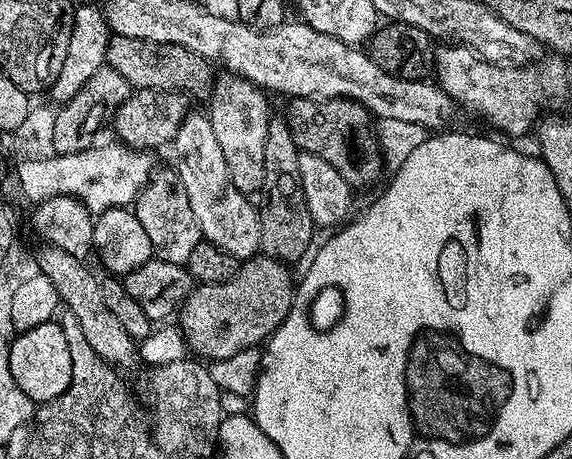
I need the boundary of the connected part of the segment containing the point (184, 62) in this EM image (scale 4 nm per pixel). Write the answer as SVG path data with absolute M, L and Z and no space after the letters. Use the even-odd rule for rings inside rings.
M111 35L106 64L114 67L130 83L131 89L159 88L165 92L184 92L189 97L205 101L208 96L208 80L206 84L207 57L196 54L184 46L175 44L153 44L140 38L128 38L127 36Z

